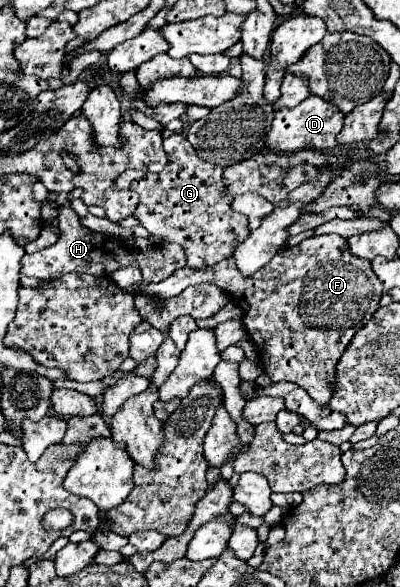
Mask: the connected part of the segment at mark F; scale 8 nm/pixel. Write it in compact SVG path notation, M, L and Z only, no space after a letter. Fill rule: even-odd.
M332 234L312 236L308 240L302 240L296 246L280 250L266 266L262 266L250 276L242 274L236 268L234 258L226 258L224 262L210 266L208 270L192 270L186 266L178 270L176 274L172 274L170 278L166 278L164 282L160 282L160 286L148 286L148 290L152 290L152 294L160 294L162 298L170 298L170 296L178 296L188 286L198 286L204 282L226 290L232 296L232 300L242 308L246 332L258 348L260 364L264 372L268 374L268 378L272 382L284 380L284 382L294 382L302 386L322 406L326 406L328 398L332 396L332 390L328 388L328 384L334 378L336 362L344 354L356 330L372 318L384 294L384 286L372 272L370 260L364 260L364 258L360 260L352 256L348 250L346 238L332 236Z

